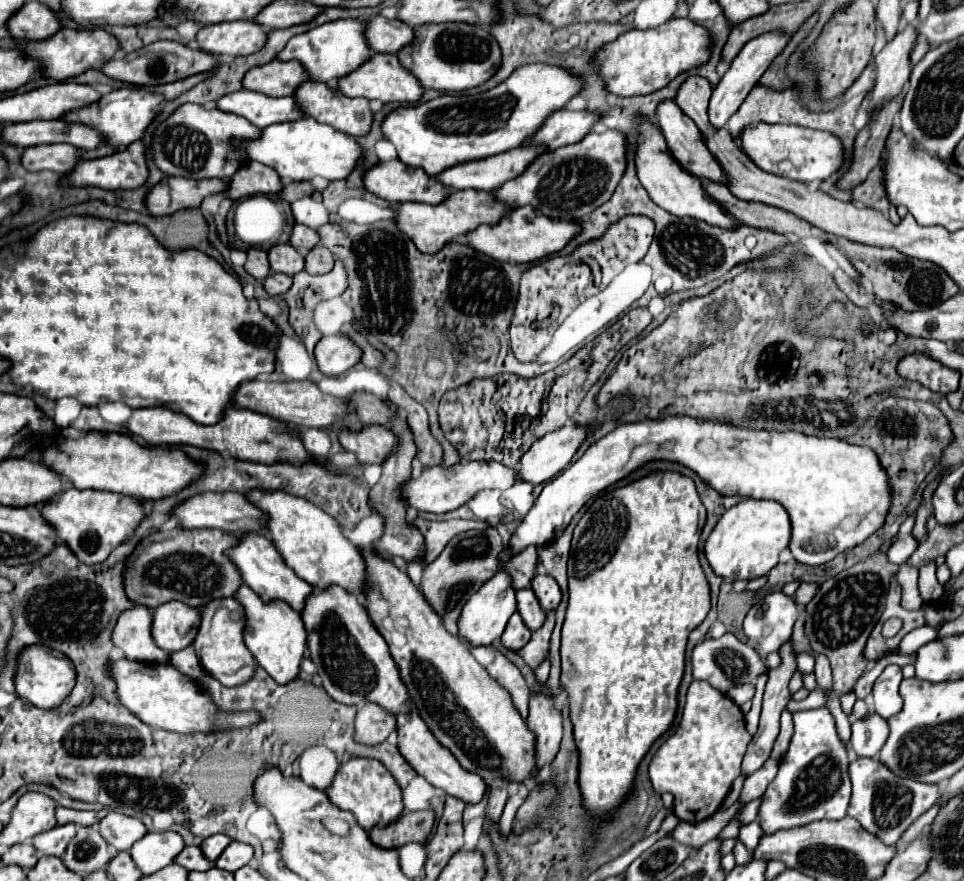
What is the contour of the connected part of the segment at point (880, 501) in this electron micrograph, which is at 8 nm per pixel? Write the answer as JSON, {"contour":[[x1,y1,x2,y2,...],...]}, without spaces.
{"contour":[[668,416,664,420,642,420,634,424,620,424,612,432,608,432,604,438,590,444,590,448,572,462,562,474,552,478,536,498,530,512,524,516,524,520,514,530,508,546,502,550,502,564,508,562,518,550,524,550,526,546,546,546,566,530,572,516,600,490,606,486,618,482,638,466,646,464,648,460,662,458,662,460,674,460,680,464,686,464,698,476,710,484,716,492,722,496,748,496,748,498,766,498,780,502,792,520,792,540,790,540,790,552,794,558,808,566,820,566,836,558,840,552,846,552,858,544,862,544,866,538,870,538,874,532,878,532,884,522,890,502,890,478,886,478,886,470,882,470,882,464,878,464,878,456,874,450,866,446,854,446,844,440,834,438,818,438,818,436,806,436,800,432,766,432,766,430,746,430,722,422,710,422,710,420,698,420,690,416]]}

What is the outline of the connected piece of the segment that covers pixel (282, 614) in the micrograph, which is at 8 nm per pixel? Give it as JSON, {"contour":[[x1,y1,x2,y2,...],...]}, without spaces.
{"contour":[[246,584,236,590,234,598,242,604,246,614,246,626,244,626,244,644,256,658,256,662,280,684,286,684,298,676,300,660,306,650,306,630,300,614,288,606,282,600,270,600,264,602,250,590]]}

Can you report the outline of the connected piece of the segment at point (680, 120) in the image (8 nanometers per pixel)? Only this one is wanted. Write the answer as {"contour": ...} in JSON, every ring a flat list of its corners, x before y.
{"contour":[[662,100,656,108,656,122,670,146,672,156,694,176,698,178,708,178,714,182,726,182,722,166,718,164,718,160,710,154,710,150,706,148,704,142,700,142,700,130,694,122,690,122,690,118,686,118,686,114,682,114,680,106,674,100]]}

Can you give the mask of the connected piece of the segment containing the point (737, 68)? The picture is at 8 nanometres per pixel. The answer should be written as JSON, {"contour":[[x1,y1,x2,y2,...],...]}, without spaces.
{"contour":[[768,32,768,34,762,34,754,40,750,40,744,50,740,50,740,54,732,60,730,68,726,70,726,74,720,78,720,82,716,84,716,88,712,90,712,98,710,98,710,106,708,106,708,118,710,118,710,124,716,126,716,128,722,128,728,118,738,110,738,106,744,102,746,94,756,86,756,82,760,80,760,76,766,72,766,68,772,64,772,60,780,54,780,50,786,46,790,36,786,34,776,34,776,32]]}

